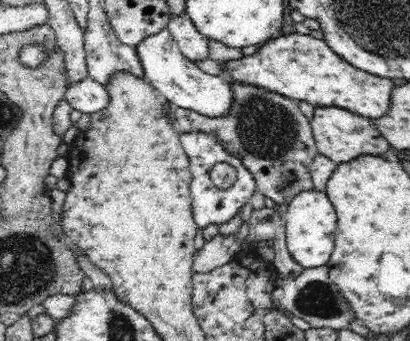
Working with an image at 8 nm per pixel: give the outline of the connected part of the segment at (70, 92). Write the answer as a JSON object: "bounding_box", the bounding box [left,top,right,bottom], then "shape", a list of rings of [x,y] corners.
{"bounding_box":[64,77,110,114],"shape":[[[89,77],[69,85],[64,98],[71,105],[72,110],[82,113],[95,114],[110,105],[109,90],[105,85]]]}

